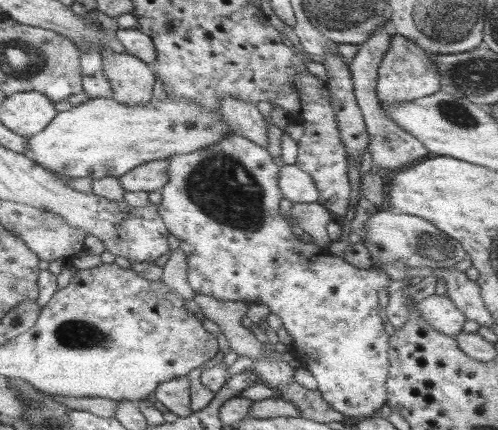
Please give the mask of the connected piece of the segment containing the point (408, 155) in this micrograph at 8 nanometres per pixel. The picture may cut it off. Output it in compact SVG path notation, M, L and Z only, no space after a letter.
M390 20L384 21L368 37L368 40L359 46L356 57L349 64L349 69L353 78L353 91L356 97L356 104L360 108L366 130L369 134L369 146L367 150L369 150L373 158L373 164L379 168L389 168L394 172L408 168L414 162L422 160L429 153L429 150L413 134L400 128L400 126L396 125L396 121L392 121L386 115L386 111L384 111L377 97L378 67L382 62L384 54L390 48L390 40L392 40L393 35L390 23Z

